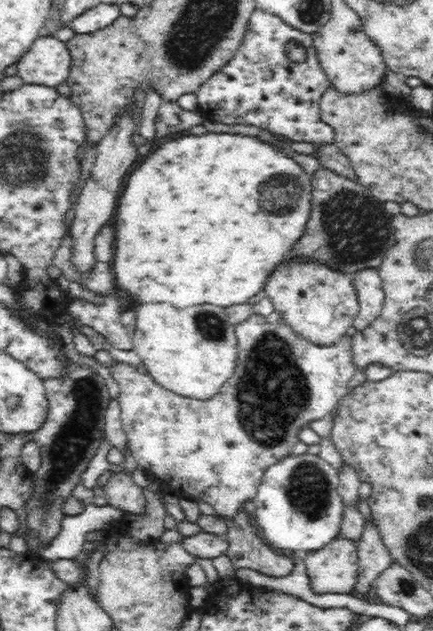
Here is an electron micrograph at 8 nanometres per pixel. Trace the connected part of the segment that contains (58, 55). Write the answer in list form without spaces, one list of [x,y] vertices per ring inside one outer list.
[[[39,36],[19,61],[17,61],[17,77],[23,80],[24,84],[57,87],[65,84],[71,67],[71,56],[65,42],[57,37]]]

